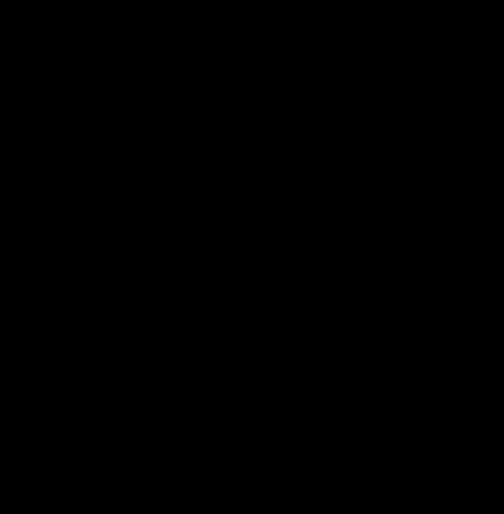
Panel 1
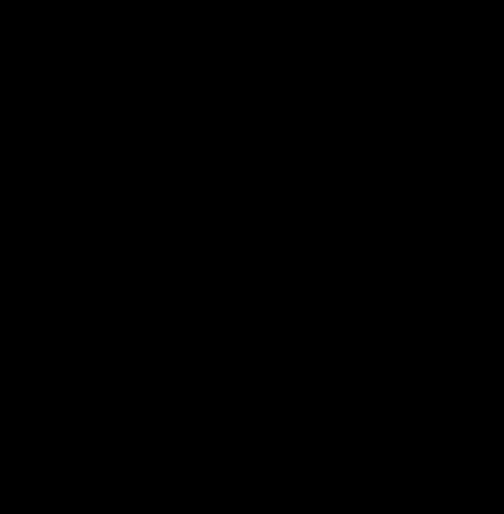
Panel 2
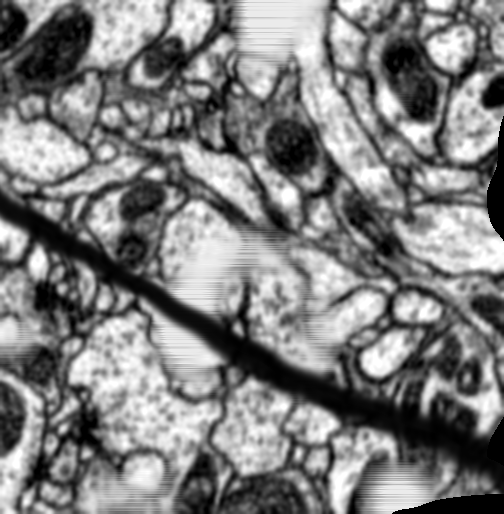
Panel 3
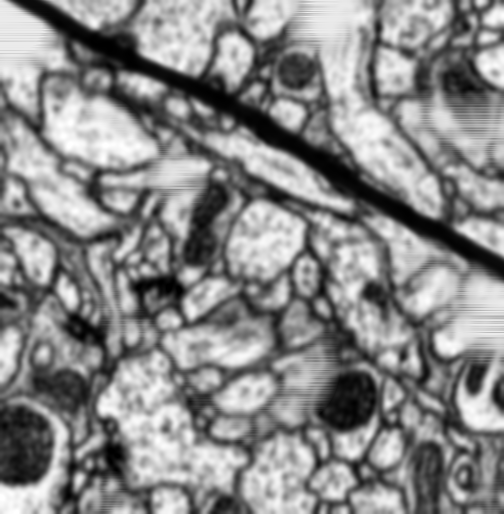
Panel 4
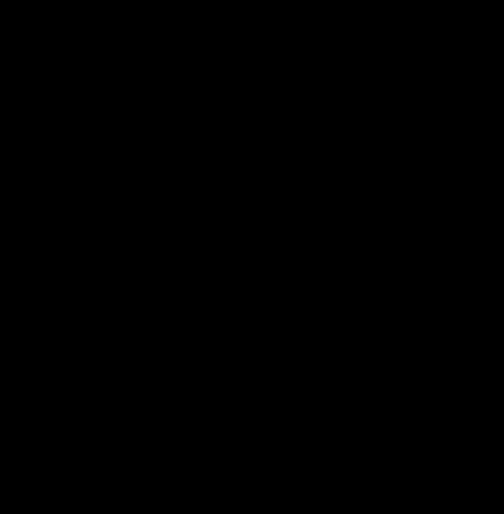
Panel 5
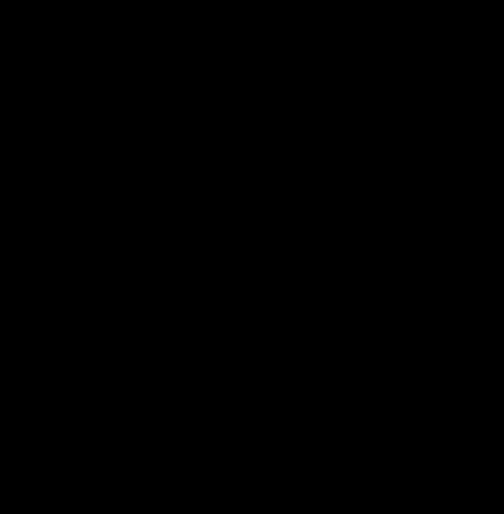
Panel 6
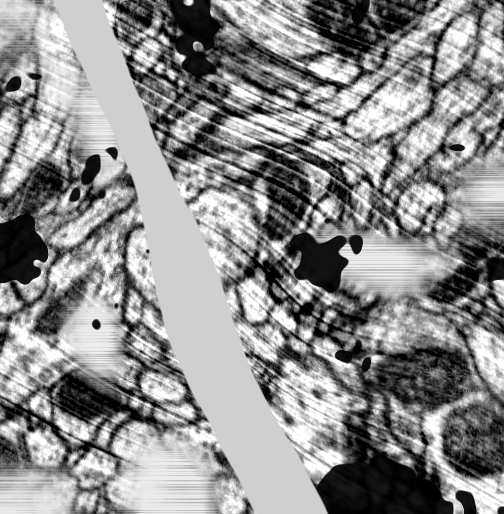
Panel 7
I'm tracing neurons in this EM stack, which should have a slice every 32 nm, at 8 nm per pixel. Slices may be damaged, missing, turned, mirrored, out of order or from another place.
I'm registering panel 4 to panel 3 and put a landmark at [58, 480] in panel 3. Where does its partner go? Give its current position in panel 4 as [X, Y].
[85, 510]

